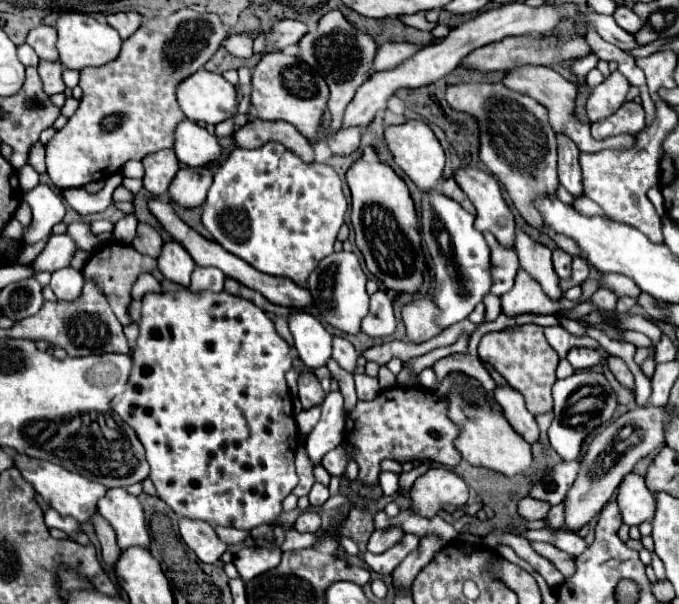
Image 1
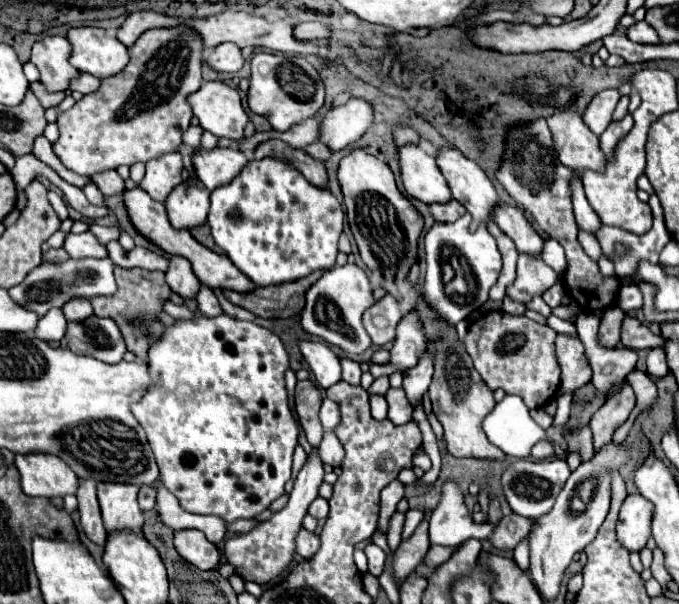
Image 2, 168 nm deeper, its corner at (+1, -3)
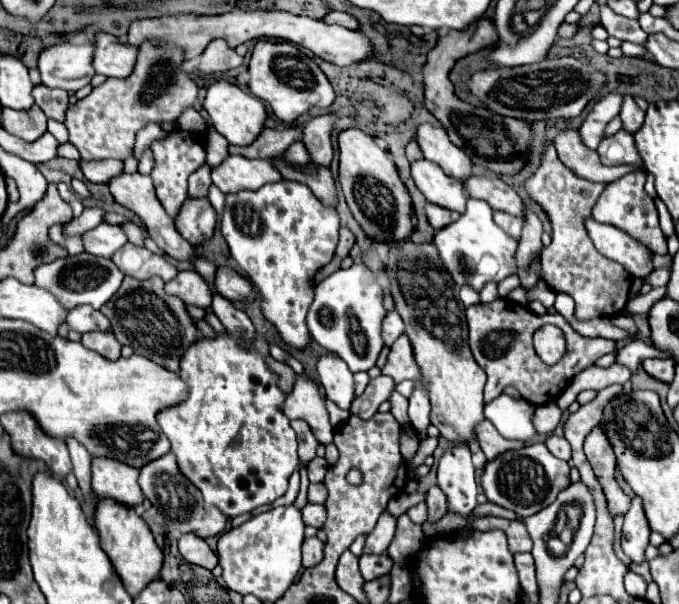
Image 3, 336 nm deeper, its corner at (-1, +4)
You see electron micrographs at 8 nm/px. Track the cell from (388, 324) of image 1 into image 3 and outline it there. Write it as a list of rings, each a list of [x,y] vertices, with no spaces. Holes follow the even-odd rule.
[[[397,311],[387,313],[387,317],[385,317],[385,321],[383,321],[383,341],[385,341],[385,345],[391,347],[391,345],[395,343],[395,339],[397,339],[403,331],[405,331],[405,325],[403,325],[399,313],[397,313]]]

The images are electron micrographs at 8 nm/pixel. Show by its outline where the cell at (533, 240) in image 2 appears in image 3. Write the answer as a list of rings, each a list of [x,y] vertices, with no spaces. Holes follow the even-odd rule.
[[[473,173],[467,183],[465,189],[469,193],[469,197],[473,199],[483,199],[491,205],[491,209],[497,211],[507,211],[511,215],[523,217],[525,205],[521,201],[521,197],[513,191],[513,187],[509,187],[507,183],[503,183],[499,177],[495,175],[483,175],[483,173]]]

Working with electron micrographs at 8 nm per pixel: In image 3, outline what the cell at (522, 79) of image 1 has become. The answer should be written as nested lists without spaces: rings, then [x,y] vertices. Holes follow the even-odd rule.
[[[569,129],[555,137],[555,149],[559,153],[561,163],[571,169],[577,177],[597,183],[611,183],[627,173],[643,171],[639,165],[625,165],[625,167],[605,167],[601,165],[597,151],[591,151],[583,145],[577,131]]]

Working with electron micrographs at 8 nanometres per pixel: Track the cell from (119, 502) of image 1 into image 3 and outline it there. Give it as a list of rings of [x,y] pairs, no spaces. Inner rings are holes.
[[[93,457],[91,461],[91,487],[99,497],[111,497],[127,507],[135,507],[143,501],[143,493],[137,485],[139,471],[111,461],[109,457]]]

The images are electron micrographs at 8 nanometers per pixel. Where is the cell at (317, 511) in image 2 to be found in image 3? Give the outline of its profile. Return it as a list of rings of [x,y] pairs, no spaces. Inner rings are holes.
[[[307,503],[307,505],[303,507],[301,513],[303,513],[305,525],[317,527],[317,529],[323,525],[323,521],[325,521],[325,517],[327,517],[325,507],[323,507],[323,505],[315,505],[315,503]]]

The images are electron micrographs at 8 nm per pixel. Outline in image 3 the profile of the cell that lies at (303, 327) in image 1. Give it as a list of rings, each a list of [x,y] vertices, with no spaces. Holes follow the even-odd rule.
[[[323,355],[317,363],[317,371],[327,399],[331,399],[341,409],[349,409],[355,399],[355,389],[353,373],[347,369],[347,363],[335,355]]]

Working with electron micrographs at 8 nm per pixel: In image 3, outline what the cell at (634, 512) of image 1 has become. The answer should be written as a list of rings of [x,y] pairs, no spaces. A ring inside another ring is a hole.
[[[639,497],[631,499],[631,509],[625,513],[623,521],[623,551],[633,563],[643,563],[645,561],[645,549],[649,545],[649,523],[641,505]]]

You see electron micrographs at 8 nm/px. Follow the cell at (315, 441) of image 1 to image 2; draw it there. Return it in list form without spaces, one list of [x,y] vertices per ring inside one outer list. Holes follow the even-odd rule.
[[[313,448],[311,454],[307,456],[307,462],[303,464],[297,480],[295,480],[295,486],[289,494],[287,506],[283,510],[279,510],[273,518],[261,522],[255,530],[241,534],[241,536],[235,536],[235,538],[229,538],[225,542],[223,554],[237,568],[237,574],[243,580],[253,580],[257,584],[265,584],[265,582],[273,580],[275,576],[279,576],[285,568],[289,568],[293,554],[295,554],[297,530],[301,528],[301,520],[303,520],[309,504],[317,498],[317,490],[323,482],[323,476],[325,476],[323,460],[317,456],[317,448]]]

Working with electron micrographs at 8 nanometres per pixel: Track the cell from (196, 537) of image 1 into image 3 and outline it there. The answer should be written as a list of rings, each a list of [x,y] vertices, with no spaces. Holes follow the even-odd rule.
[[[187,533],[179,539],[179,553],[183,555],[185,561],[189,561],[191,565],[199,565],[199,567],[205,567],[205,569],[215,569],[217,567],[217,555],[209,549],[209,545],[199,539],[197,535],[193,533]]]

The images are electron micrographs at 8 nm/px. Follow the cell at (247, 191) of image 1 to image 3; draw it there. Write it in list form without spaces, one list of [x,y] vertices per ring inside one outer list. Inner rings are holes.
[[[295,181],[267,183],[259,191],[239,191],[227,195],[225,213],[221,219],[221,233],[231,249],[233,259],[249,275],[261,295],[261,311],[265,319],[277,329],[283,343],[295,349],[305,349],[311,341],[311,333],[305,323],[305,315],[313,301],[315,275],[325,267],[335,253],[339,241],[339,215],[337,209],[325,207],[307,185]]]

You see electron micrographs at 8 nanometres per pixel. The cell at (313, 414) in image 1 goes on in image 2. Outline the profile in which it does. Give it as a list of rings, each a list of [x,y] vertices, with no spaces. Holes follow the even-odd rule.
[[[299,444],[297,448],[295,448],[295,454],[293,454],[293,476],[291,476],[291,480],[289,480],[289,484],[287,484],[287,492],[293,488],[293,482],[295,482],[295,478],[297,478],[297,474],[299,474],[299,470],[301,470],[301,466],[305,464],[305,458],[307,458],[307,452],[303,450],[303,446]]]

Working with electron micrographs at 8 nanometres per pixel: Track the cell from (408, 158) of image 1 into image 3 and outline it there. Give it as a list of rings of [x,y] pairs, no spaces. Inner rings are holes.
[[[427,159],[415,161],[411,163],[411,175],[417,189],[425,195],[429,203],[435,203],[439,207],[445,207],[463,215],[463,209],[467,203],[465,189],[451,175],[443,173],[439,165]]]

